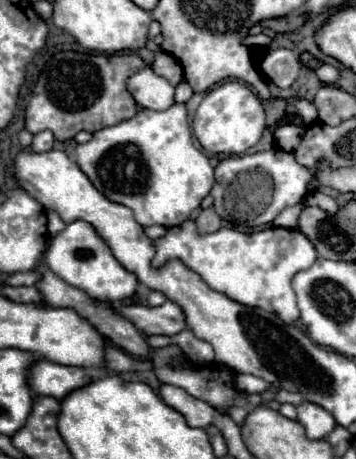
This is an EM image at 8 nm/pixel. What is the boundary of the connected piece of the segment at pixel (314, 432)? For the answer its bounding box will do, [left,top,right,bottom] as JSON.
[297,403,337,441]

